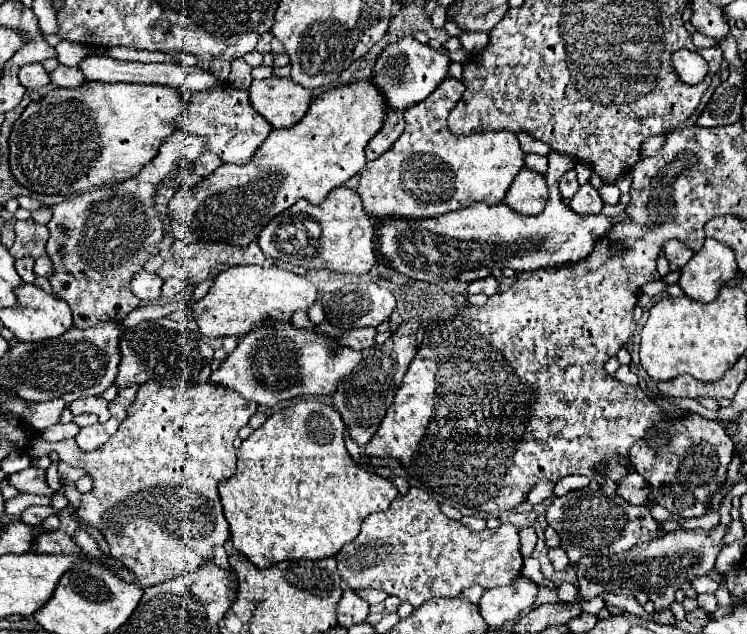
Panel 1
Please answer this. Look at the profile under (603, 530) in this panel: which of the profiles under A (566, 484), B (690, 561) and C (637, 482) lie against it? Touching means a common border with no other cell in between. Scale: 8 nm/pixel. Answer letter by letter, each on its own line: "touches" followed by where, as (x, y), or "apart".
A: touches (573, 489)
B: touches (617, 552)
C: touches (624, 499)

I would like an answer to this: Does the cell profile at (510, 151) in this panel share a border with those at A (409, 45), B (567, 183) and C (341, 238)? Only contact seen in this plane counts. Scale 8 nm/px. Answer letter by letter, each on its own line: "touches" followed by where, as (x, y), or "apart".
A: touches (427, 96)
B: apart
C: touches (363, 207)

